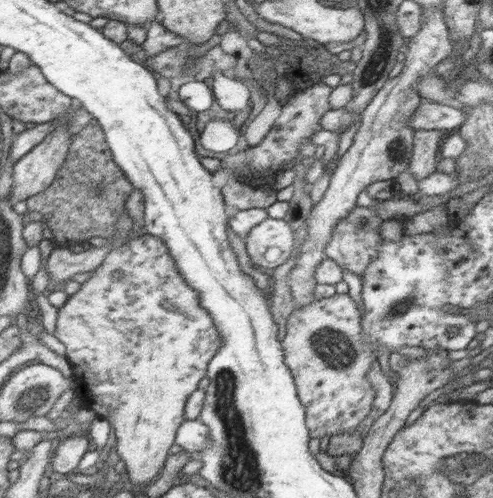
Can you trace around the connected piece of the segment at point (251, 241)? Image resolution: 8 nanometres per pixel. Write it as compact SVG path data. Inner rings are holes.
M268 217L245 236L246 250L256 268L274 269L292 254L294 235L285 219Z

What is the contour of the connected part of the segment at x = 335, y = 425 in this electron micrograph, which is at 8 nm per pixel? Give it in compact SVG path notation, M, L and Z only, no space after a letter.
M335 293L332 297L314 300L306 307L294 310L288 318L287 333L281 340L281 347L297 388L297 395L305 406L305 423L312 439L340 432L352 433L371 411L375 390L367 379L367 372L376 361L376 356L371 344L363 340L366 329L361 320L356 302L348 293Z

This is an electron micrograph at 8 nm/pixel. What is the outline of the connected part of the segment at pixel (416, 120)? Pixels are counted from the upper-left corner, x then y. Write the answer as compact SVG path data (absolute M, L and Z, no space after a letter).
M423 102L416 109L416 113L407 122L416 132L448 130L453 132L454 128L460 128L467 119L462 108L452 104L439 104Z

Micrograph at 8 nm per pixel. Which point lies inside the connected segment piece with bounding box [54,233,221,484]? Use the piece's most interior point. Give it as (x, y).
(141, 343)

